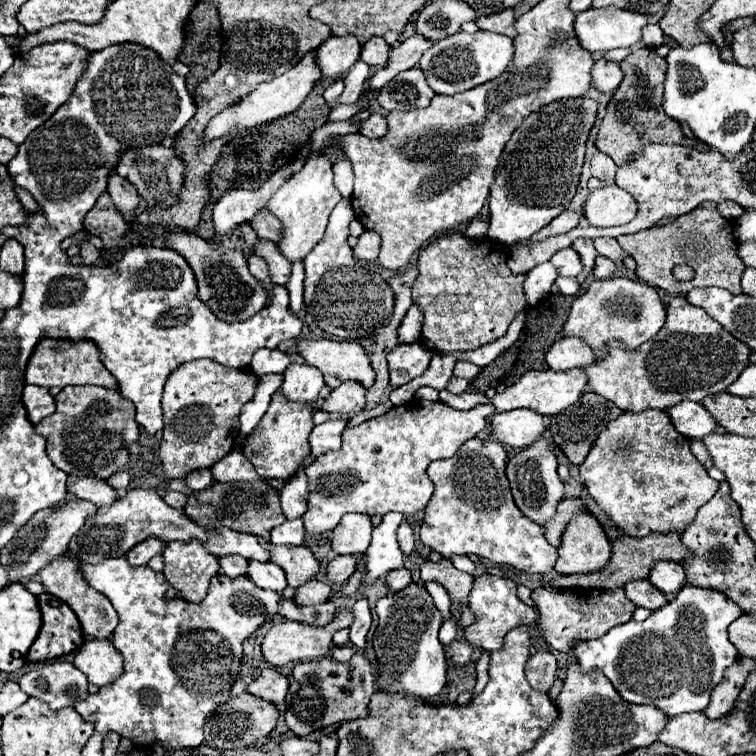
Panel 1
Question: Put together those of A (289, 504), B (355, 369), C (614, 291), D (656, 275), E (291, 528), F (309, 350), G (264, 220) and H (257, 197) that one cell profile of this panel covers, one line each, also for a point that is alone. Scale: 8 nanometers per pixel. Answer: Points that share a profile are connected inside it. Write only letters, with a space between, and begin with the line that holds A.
A
B F
C
D
E
G
H

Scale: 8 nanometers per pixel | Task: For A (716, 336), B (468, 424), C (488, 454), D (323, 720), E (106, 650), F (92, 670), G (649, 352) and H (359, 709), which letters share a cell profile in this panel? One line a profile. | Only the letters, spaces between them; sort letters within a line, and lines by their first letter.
A G
B
C
D H
E F

